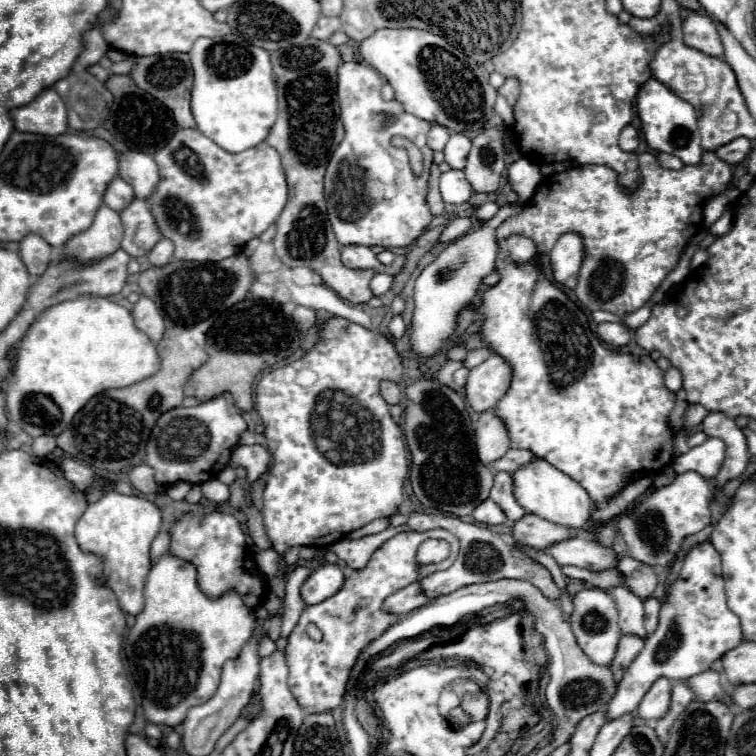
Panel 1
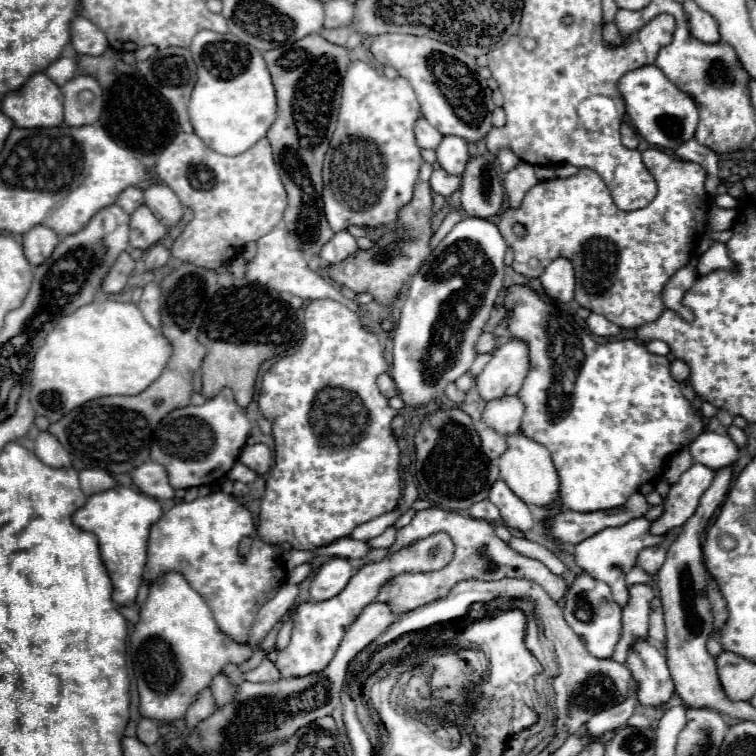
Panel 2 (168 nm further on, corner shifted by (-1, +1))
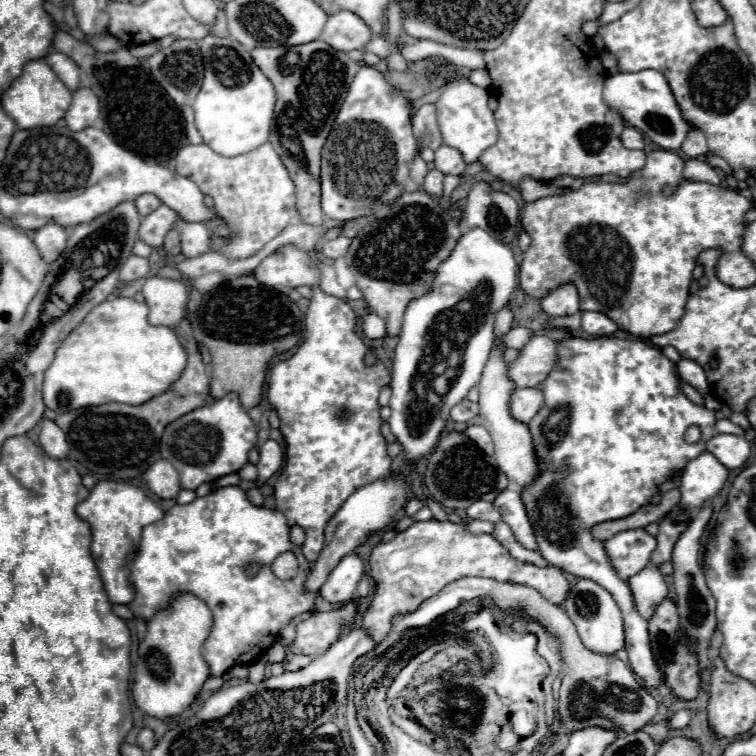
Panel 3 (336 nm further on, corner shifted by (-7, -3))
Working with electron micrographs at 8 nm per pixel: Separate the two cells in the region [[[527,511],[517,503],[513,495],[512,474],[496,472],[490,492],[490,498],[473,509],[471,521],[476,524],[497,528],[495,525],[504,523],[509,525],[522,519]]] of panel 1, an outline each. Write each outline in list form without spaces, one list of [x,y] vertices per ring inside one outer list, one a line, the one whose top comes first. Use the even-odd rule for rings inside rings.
[[[496,472],[494,474],[490,499],[503,510],[509,525],[519,521],[527,514],[527,511],[517,503],[515,495],[513,495],[512,474],[506,472]]]
[[[490,498],[485,499],[485,501],[477,505],[476,509],[473,509],[470,519],[476,524],[493,528],[497,528],[495,525],[499,525],[499,523],[504,523],[505,525],[508,523],[503,510]]]

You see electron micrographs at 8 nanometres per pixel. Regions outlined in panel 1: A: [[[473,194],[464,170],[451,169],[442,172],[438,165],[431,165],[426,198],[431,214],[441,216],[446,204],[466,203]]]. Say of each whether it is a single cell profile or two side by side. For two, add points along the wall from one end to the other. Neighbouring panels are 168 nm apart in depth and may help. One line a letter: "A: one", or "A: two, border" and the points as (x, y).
A: two, border (441, 171), (438, 178), (438, 191), (445, 204)

